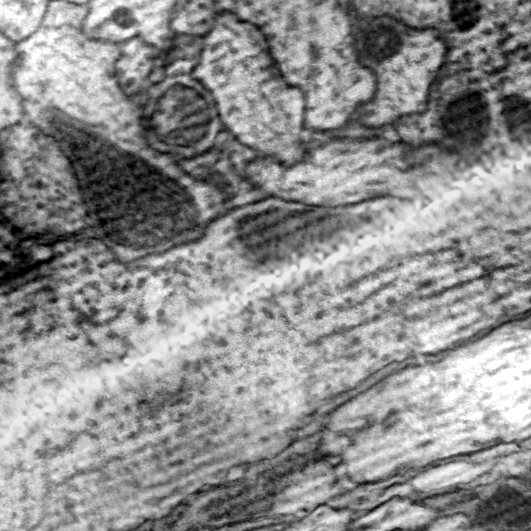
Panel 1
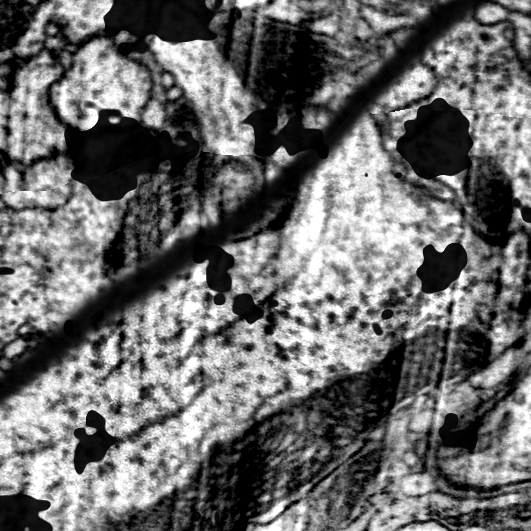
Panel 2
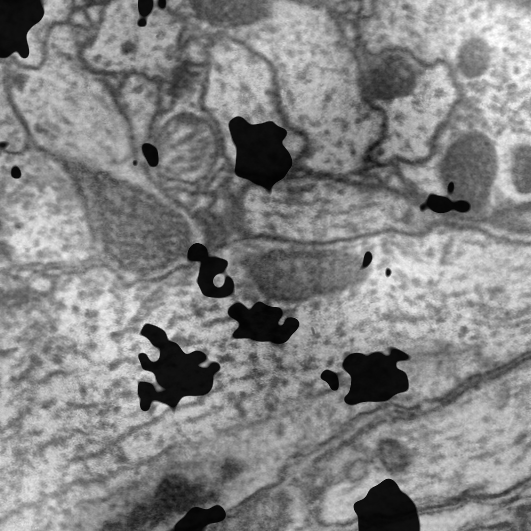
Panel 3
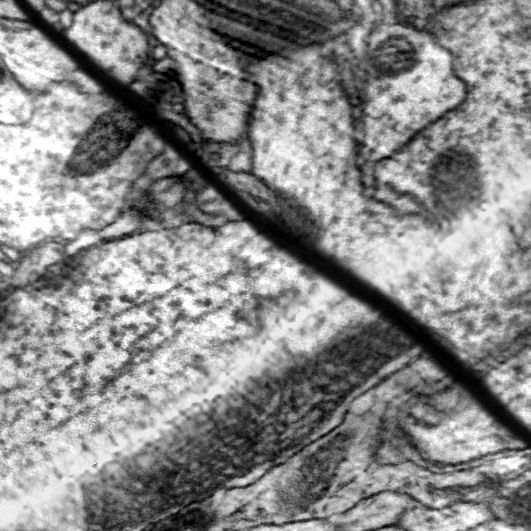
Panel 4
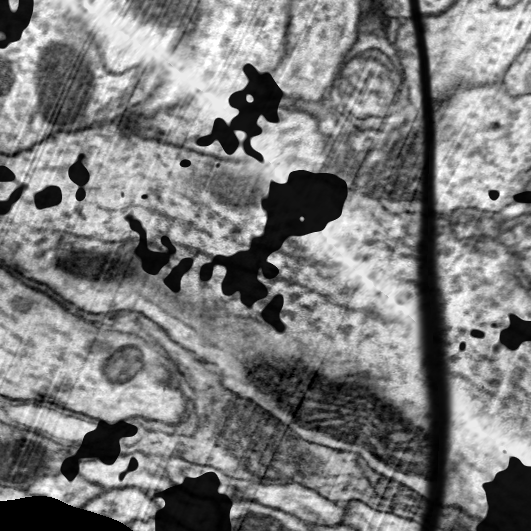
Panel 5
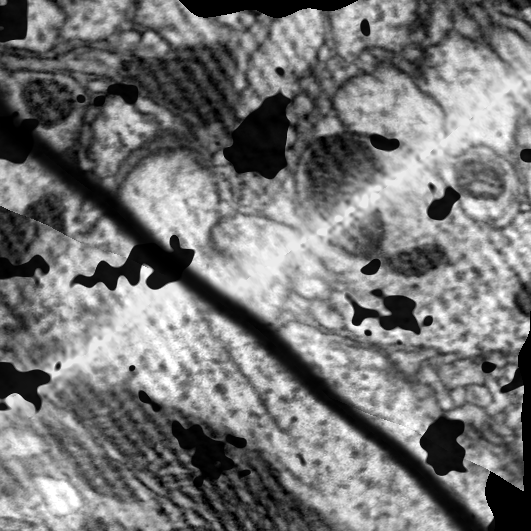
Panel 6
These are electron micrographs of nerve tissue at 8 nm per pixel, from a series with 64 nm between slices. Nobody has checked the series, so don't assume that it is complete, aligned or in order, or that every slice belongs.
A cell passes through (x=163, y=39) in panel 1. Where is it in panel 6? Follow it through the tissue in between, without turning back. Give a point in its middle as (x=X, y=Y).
(x=385, y=104)

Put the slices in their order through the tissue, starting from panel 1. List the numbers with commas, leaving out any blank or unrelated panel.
1, 3, 5, 4, 2, 6

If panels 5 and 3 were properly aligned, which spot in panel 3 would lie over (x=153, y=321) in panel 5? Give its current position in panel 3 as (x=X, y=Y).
(x=368, y=410)

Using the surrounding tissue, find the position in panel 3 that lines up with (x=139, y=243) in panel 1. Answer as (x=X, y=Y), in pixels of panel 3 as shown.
(x=139, y=272)

